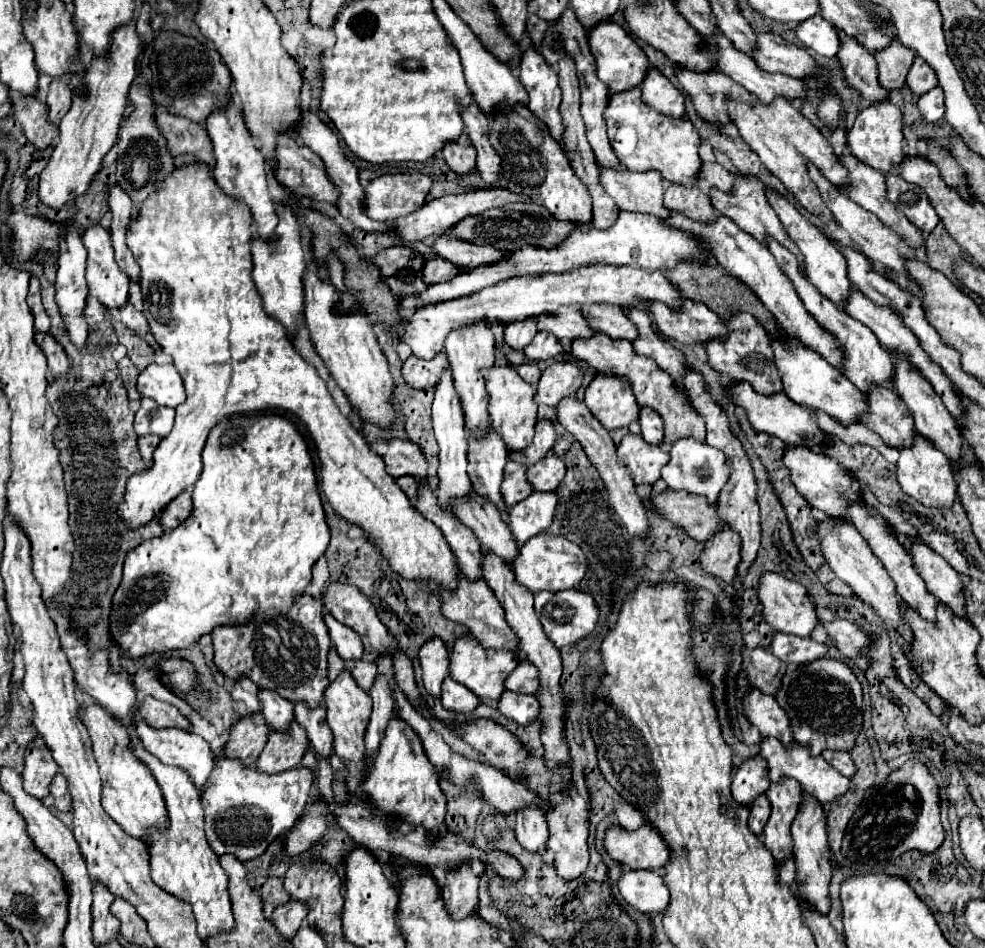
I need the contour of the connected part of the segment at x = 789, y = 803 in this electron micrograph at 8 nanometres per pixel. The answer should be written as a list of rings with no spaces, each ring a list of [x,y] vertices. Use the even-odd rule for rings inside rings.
[[[777,782],[777,786],[771,786],[765,796],[769,798],[773,812],[769,822],[763,830],[763,842],[773,852],[777,864],[785,862],[787,858],[793,858],[793,842],[791,842],[791,824],[799,812],[803,790],[797,786],[797,782]]]

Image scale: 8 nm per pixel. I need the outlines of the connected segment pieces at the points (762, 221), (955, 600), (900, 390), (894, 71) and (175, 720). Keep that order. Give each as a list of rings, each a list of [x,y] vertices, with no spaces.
[[[737,176],[737,178],[735,178],[735,190],[733,190],[733,194],[725,194],[725,192],[721,192],[721,190],[713,190],[713,194],[711,194],[711,198],[713,198],[713,208],[715,208],[717,212],[721,212],[723,216],[727,216],[729,220],[733,220],[741,230],[745,230],[747,234],[751,234],[757,242],[763,244],[763,242],[767,240],[767,236],[771,236],[771,238],[775,238],[777,242],[781,242],[781,246],[789,248],[789,250],[797,256],[799,266],[801,266],[801,274],[805,274],[803,258],[801,258],[801,254],[797,252],[797,246],[793,244],[793,240],[787,238],[785,228],[781,226],[777,214],[773,214],[773,208],[769,206],[769,202],[765,202],[765,188],[763,188],[763,186],[765,186],[765,184],[763,184],[761,180],[757,180],[757,178]]]
[[[919,536],[909,538],[907,552],[913,560],[915,570],[921,574],[929,592],[949,606],[955,616],[965,616],[965,596],[963,596],[963,578],[941,558],[935,550],[931,550]]]
[[[895,362],[895,376],[893,376],[893,384],[897,394],[903,398],[903,402],[907,404],[909,412],[915,418],[915,428],[917,432],[931,440],[935,448],[939,448],[953,466],[957,466],[963,460],[963,436],[957,430],[957,424],[953,422],[953,416],[945,410],[945,404],[941,402],[941,398],[937,398],[937,394],[933,394],[933,388],[929,386],[929,382],[925,382],[925,378],[917,378],[917,374],[913,374],[913,370],[909,370],[909,366],[905,366],[905,362]]]
[[[891,42],[885,50],[875,54],[879,66],[879,82],[887,90],[899,90],[905,84],[905,76],[913,64],[913,50],[901,46],[901,42]]]
[[[147,696],[141,706],[139,706],[139,716],[153,728],[181,728],[181,730],[191,730],[191,722],[171,704],[159,702],[151,696]]]

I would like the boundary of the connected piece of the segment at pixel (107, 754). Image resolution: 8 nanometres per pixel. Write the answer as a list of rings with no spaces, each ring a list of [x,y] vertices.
[[[85,706],[79,710],[91,742],[93,742],[93,752],[99,764],[101,780],[103,780],[103,808],[105,812],[131,836],[141,838],[143,842],[149,842],[147,830],[157,828],[165,830],[169,824],[165,802],[163,802],[163,792],[159,784],[155,782],[155,776],[151,770],[133,754],[129,748],[129,730],[121,724],[117,724],[101,706]]]

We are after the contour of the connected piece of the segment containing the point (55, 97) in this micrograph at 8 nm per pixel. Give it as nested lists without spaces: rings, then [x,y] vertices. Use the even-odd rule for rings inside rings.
[[[63,74],[61,78],[51,80],[51,84],[49,84],[47,106],[49,106],[49,118],[53,124],[59,124],[59,120],[71,108],[71,90],[69,88],[71,88],[69,74]]]

